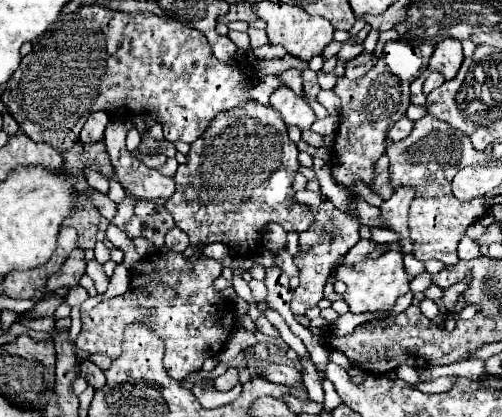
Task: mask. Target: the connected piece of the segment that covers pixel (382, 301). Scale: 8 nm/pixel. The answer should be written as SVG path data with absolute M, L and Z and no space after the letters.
M386 251L378 259L364 259L356 265L342 265L336 271L336 279L348 285L344 293L344 301L348 303L352 313L368 313L368 311L388 311L394 301L410 291L410 277L404 269L402 251Z

